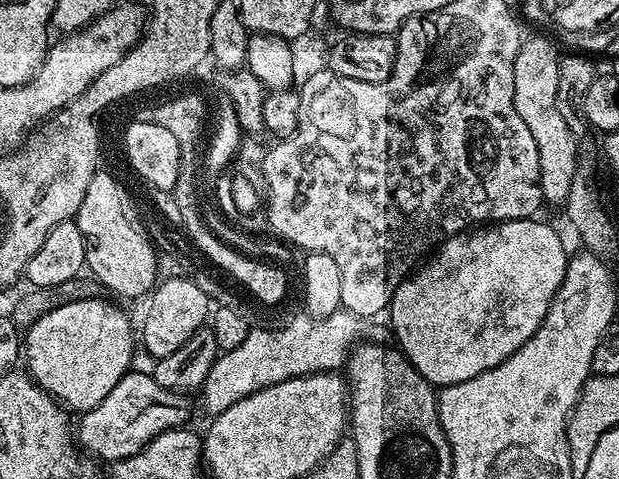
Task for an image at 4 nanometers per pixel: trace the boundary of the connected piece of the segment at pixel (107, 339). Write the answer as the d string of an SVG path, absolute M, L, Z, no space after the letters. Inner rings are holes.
M101 296L75 302L64 301L61 306L52 308L31 323L24 334L25 369L51 398L71 411L85 412L96 408L96 404L100 404L100 400L104 400L104 396L108 396L108 392L112 392L112 388L116 388L116 384L120 384L120 380L131 369L134 346L136 350L135 327L134 330L130 327L130 318L120 307L105 300Z

